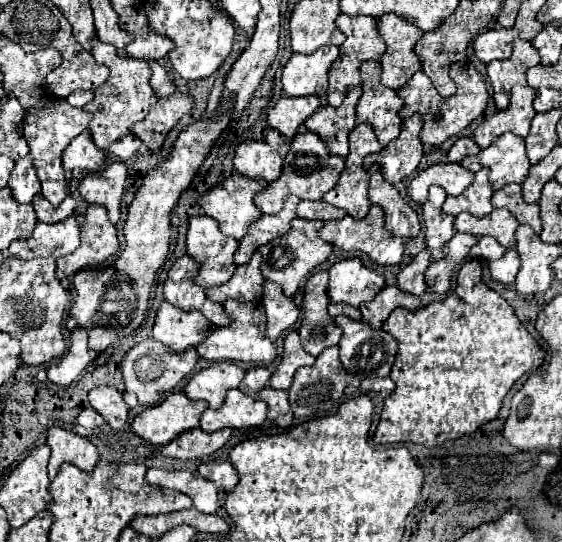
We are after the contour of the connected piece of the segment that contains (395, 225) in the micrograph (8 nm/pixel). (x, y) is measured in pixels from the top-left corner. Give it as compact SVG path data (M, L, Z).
M373 164L369 170L369 200L375 206L381 206L385 212L385 228L395 236L417 236L421 230L419 216L415 210L401 198L401 194L383 180L379 164Z

